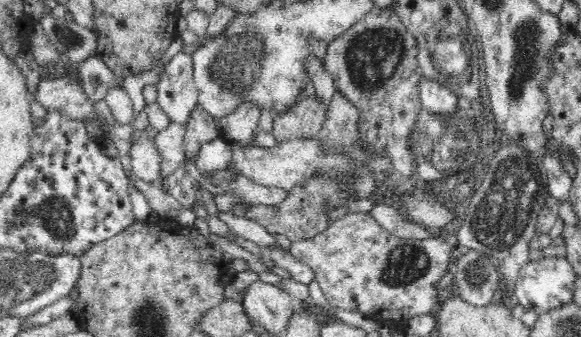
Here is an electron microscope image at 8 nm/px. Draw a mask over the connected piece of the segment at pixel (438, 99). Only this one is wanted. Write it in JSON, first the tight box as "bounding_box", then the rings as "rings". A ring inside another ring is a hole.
{"bounding_box":[419,76,458,117],"rings":[[[425,76],[420,78],[419,97],[421,107],[427,114],[448,117],[457,112],[458,96],[448,87],[440,86],[439,82],[428,80]]]}

